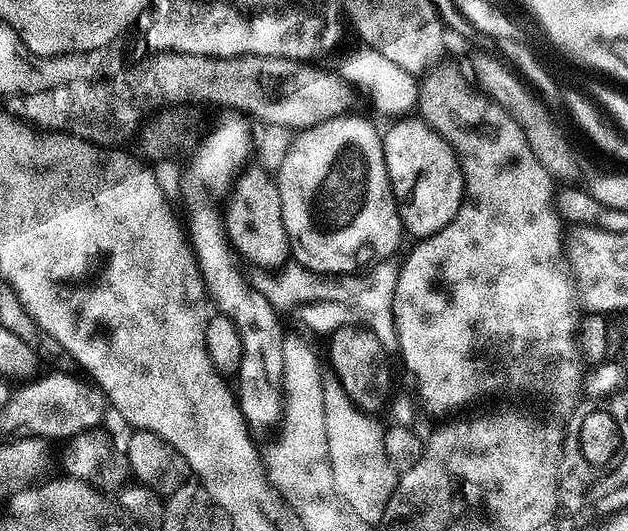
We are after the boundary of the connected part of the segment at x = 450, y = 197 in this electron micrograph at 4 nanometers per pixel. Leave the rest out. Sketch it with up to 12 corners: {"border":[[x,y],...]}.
{"border":[[419,117],[382,132],[403,230],[437,234],[463,200],[451,147]]}

